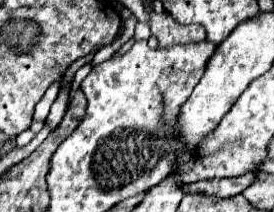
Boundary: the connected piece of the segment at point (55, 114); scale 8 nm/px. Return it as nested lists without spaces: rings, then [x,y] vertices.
[[[69,86],[61,89],[56,101],[51,106],[49,115],[45,120],[46,124],[50,127],[51,130],[54,130],[60,124],[66,113],[67,104],[69,101],[69,91]]]

